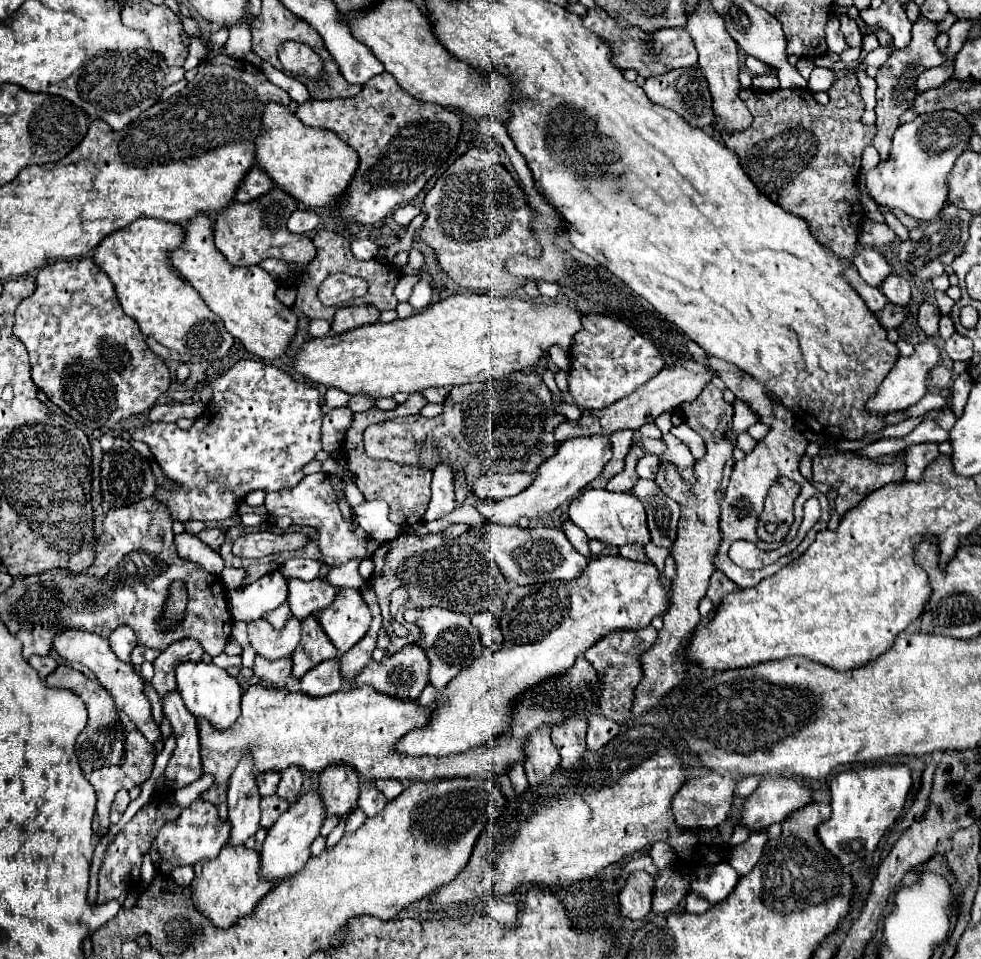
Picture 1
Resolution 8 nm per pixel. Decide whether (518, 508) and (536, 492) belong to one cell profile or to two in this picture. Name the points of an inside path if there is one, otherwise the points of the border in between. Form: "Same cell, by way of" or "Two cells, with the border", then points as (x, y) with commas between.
Same cell, by way of (529, 503)

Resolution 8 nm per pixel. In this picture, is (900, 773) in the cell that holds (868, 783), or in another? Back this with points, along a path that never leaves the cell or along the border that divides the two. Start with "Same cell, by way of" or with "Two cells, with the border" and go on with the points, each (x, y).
Same cell, by way of (884, 774)

